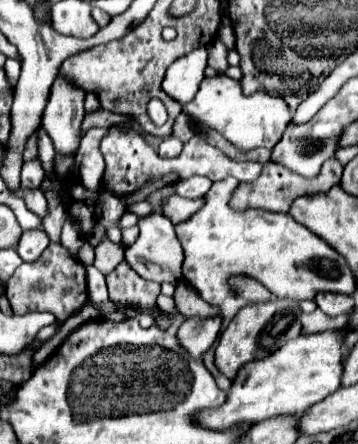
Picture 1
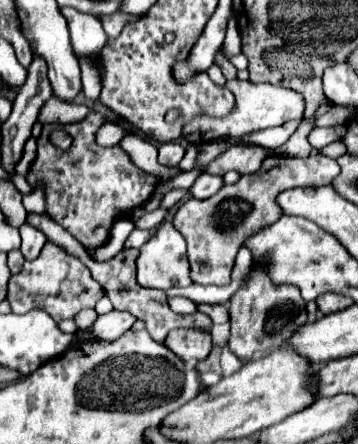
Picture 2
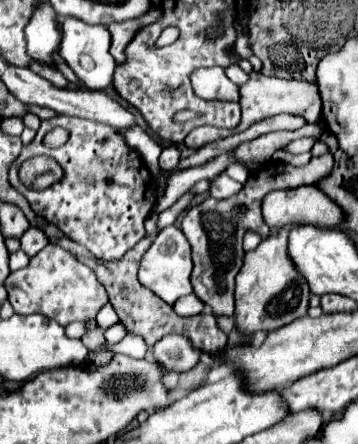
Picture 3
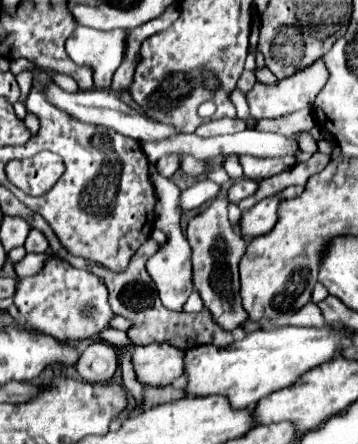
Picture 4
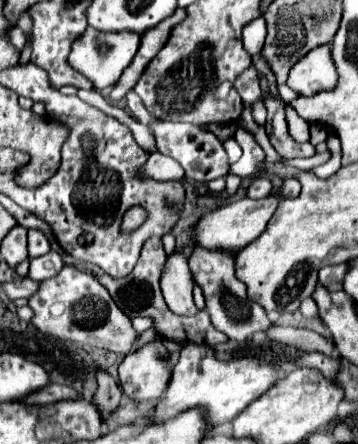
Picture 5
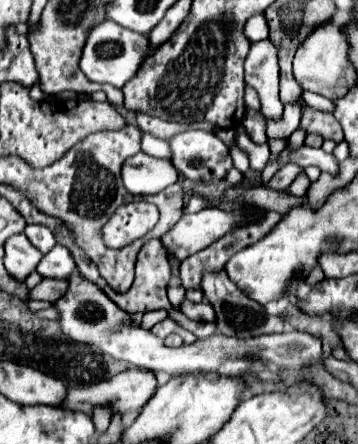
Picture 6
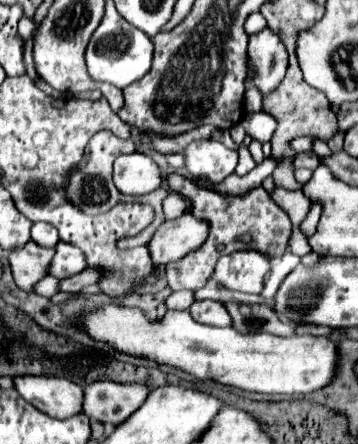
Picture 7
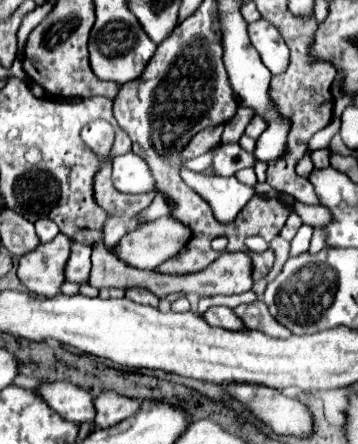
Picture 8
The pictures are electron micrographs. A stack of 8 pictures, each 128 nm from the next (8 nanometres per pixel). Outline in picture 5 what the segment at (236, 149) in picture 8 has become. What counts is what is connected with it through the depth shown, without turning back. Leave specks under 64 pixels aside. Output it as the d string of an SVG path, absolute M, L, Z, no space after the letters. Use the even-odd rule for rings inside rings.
M160 122L150 126L156 134L156 146L158 146L158 152L164 154L164 156L170 156L174 158L186 172L186 178L188 180L194 180L194 182L210 182L214 178L220 178L220 176L226 176L228 174L228 156L226 156L226 150L222 146L222 142L218 140L218 136L210 130L204 132L202 126L196 126L196 124L184 124L184 122Z

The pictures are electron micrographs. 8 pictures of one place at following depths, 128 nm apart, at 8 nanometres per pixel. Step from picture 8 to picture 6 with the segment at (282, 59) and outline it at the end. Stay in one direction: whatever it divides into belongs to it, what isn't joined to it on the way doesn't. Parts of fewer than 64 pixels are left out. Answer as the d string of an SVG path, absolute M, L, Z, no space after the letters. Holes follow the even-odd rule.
M270 40L254 42L246 62L244 62L244 80L248 86L252 86L262 102L260 112L266 118L278 118L284 110L280 98L278 98L278 78L280 78L280 66L278 66L278 52L276 46Z

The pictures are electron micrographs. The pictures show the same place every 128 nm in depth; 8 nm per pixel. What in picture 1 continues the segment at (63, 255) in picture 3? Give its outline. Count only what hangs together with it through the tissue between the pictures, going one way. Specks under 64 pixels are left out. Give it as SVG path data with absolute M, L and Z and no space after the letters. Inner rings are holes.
M50 242L38 260L24 262L10 276L6 284L6 296L10 300L14 314L44 310L44 312L52 312L58 322L64 322L86 306L88 300L86 268L68 248L62 246L62 242Z

